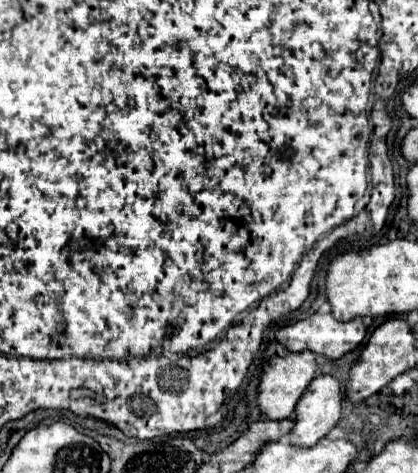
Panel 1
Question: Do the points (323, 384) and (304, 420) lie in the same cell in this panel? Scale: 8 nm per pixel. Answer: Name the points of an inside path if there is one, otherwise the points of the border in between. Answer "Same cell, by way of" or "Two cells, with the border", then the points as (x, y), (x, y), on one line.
Same cell, by way of (319, 404)

